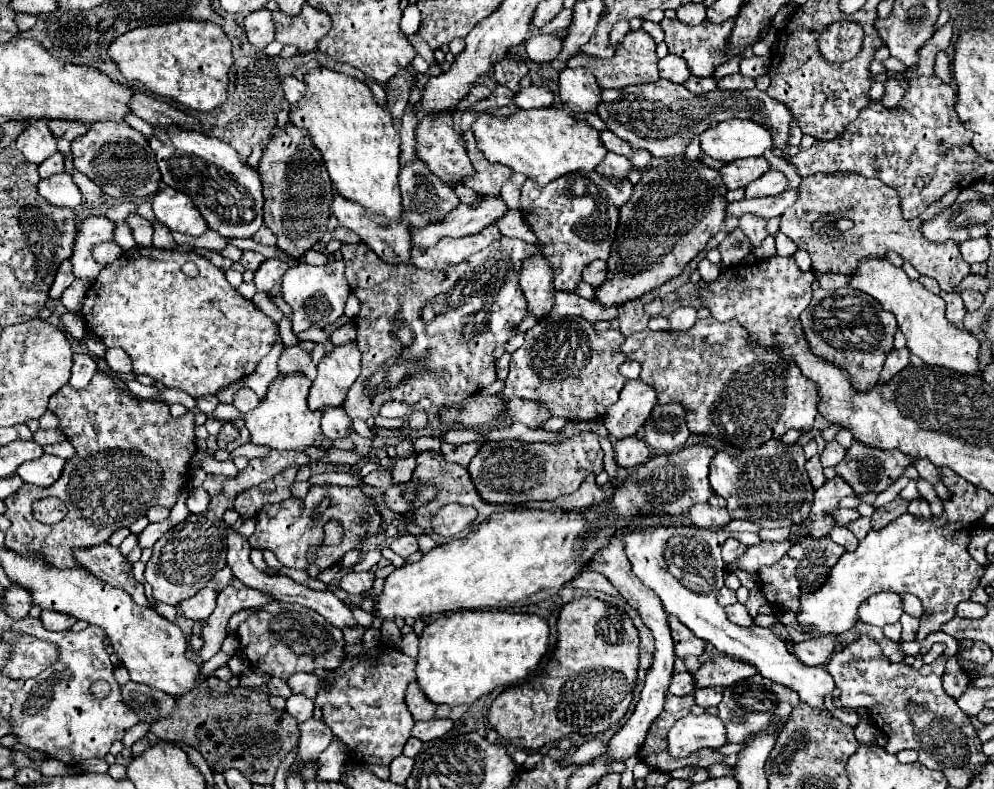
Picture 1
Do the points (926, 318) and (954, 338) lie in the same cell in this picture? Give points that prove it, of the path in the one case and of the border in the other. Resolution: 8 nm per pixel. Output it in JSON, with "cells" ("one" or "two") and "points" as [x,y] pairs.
{"cells":"one","points":[[940,329]]}

